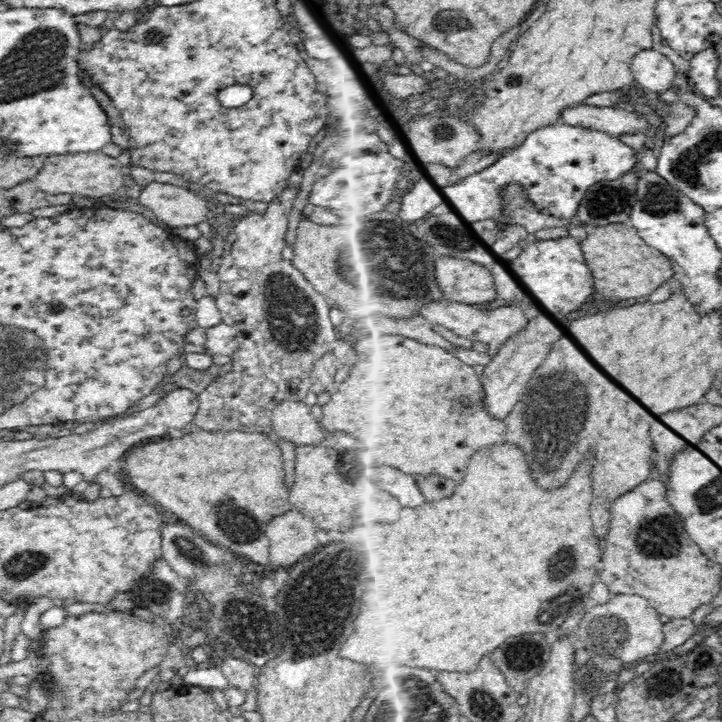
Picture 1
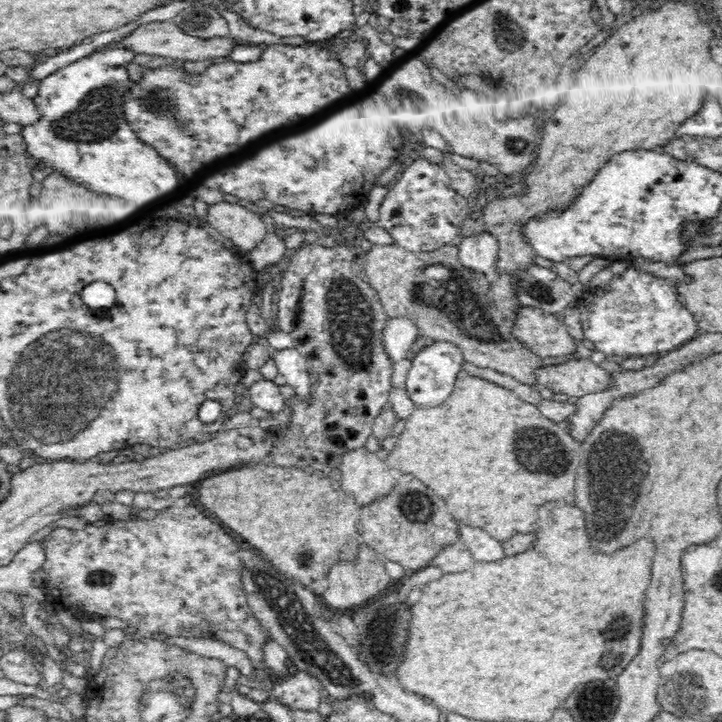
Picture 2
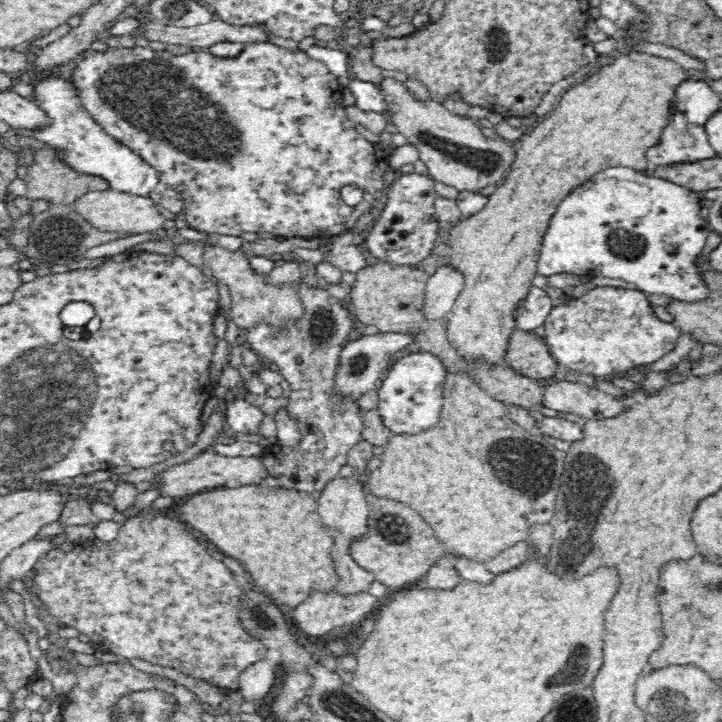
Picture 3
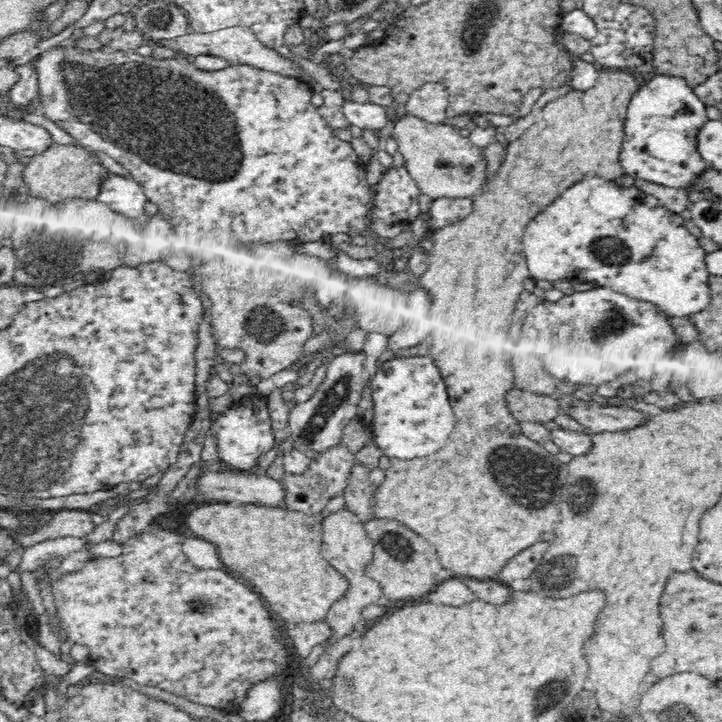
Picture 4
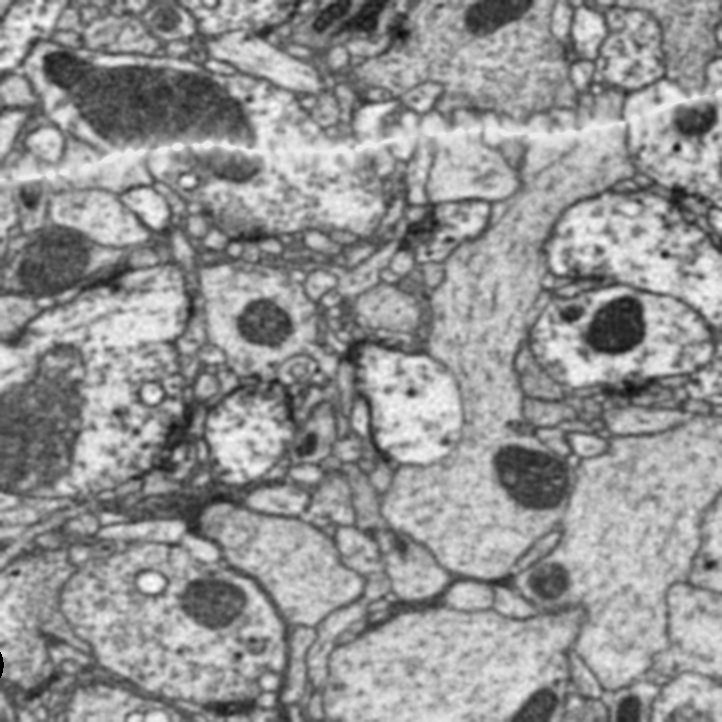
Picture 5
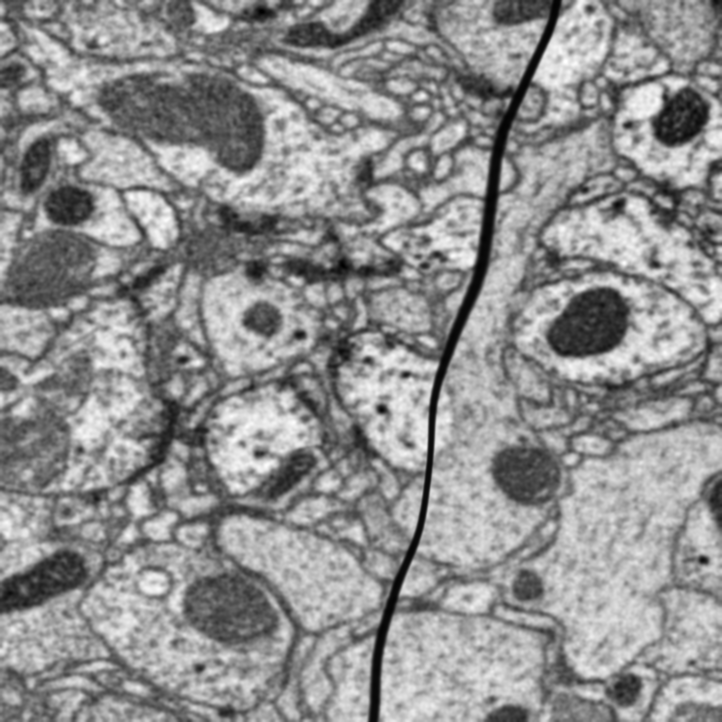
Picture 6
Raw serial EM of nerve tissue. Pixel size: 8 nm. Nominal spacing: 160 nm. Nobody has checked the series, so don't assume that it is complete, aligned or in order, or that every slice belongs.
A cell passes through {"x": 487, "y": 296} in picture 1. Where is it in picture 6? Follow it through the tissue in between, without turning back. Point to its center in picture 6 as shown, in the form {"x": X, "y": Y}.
{"x": 532, "y": 387}

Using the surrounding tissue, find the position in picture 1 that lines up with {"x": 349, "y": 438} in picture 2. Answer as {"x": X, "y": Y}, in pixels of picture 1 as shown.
{"x": 288, "y": 410}

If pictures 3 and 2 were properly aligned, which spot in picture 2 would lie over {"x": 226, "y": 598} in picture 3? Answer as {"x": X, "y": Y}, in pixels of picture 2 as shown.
{"x": 252, "y": 584}

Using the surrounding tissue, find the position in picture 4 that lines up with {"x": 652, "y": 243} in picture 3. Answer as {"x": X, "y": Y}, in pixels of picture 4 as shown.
{"x": 632, "y": 247}

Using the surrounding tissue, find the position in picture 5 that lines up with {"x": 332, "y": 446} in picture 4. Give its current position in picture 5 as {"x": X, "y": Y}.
{"x": 332, "y": 444}

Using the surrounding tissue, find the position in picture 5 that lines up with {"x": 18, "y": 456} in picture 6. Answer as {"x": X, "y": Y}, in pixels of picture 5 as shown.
{"x": 20, "y": 455}

